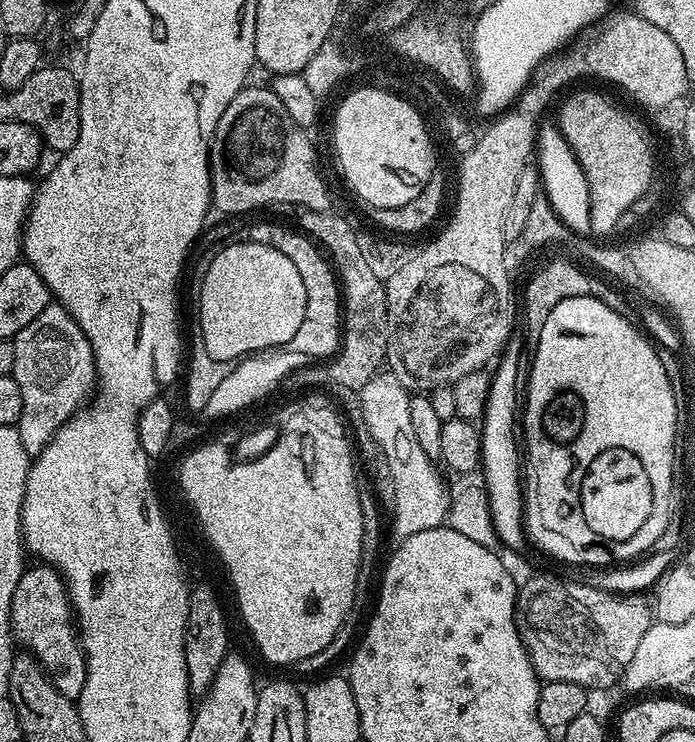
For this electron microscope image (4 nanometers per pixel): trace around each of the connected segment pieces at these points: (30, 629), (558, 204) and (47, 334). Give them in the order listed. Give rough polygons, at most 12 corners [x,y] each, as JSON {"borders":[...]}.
{"borders":[[[43,562],[10,602],[12,639],[75,702],[86,662],[68,587]],[[555,119],[537,127],[542,195],[591,233],[590,190]],[[48,303],[14,337],[18,425],[34,458],[93,395],[90,342]]]}

